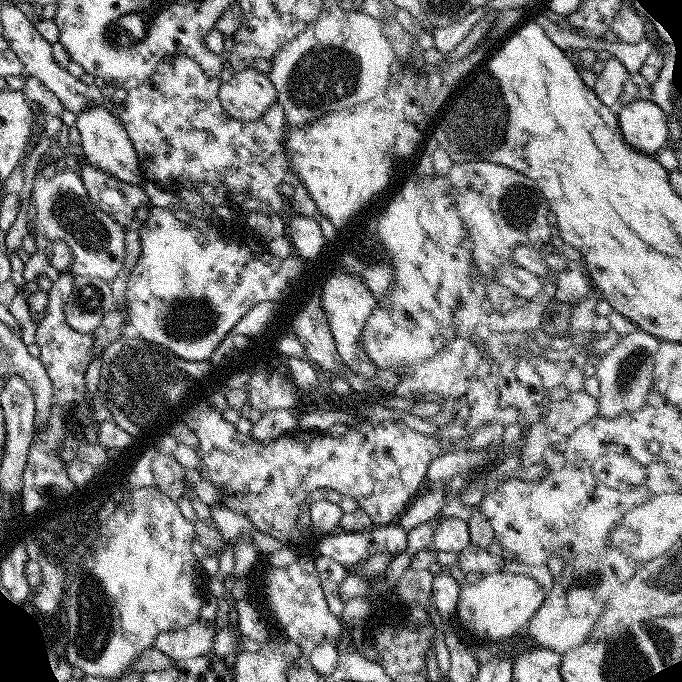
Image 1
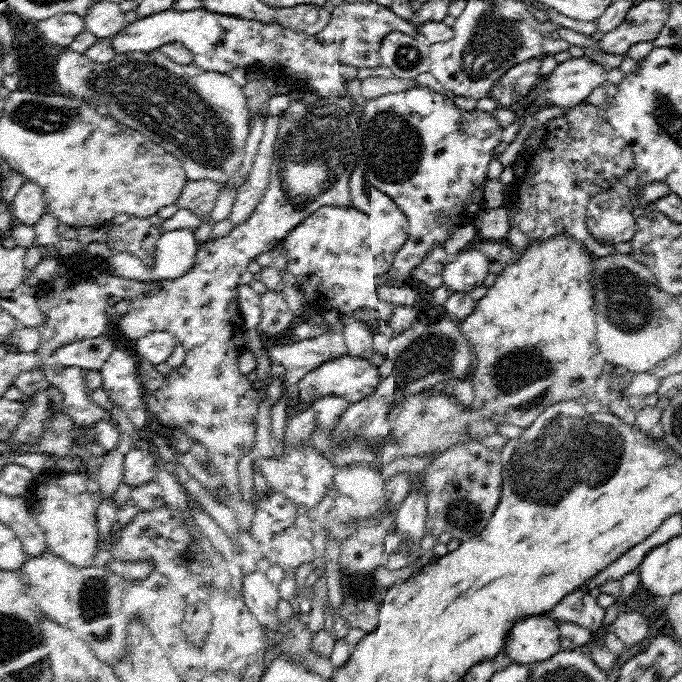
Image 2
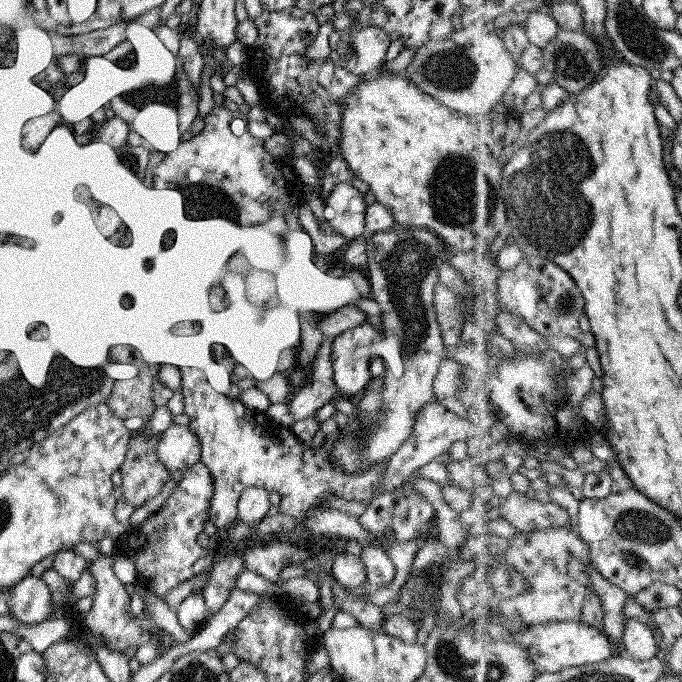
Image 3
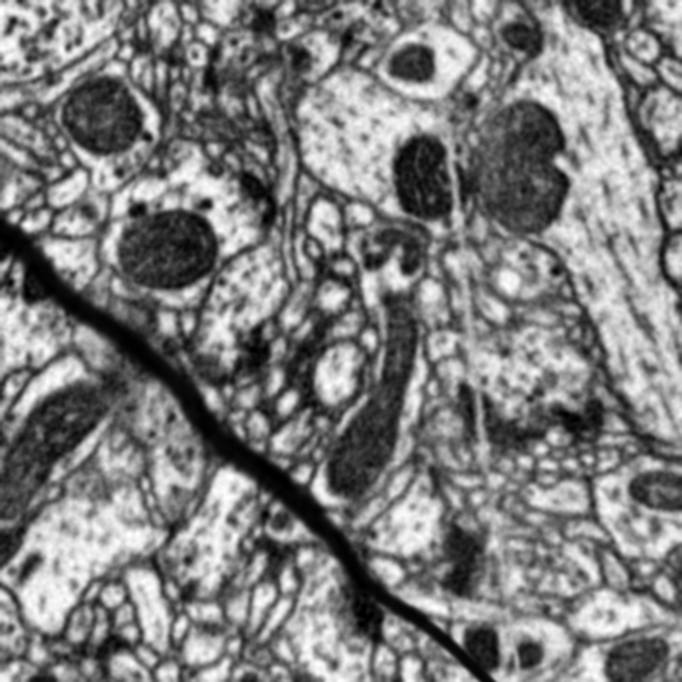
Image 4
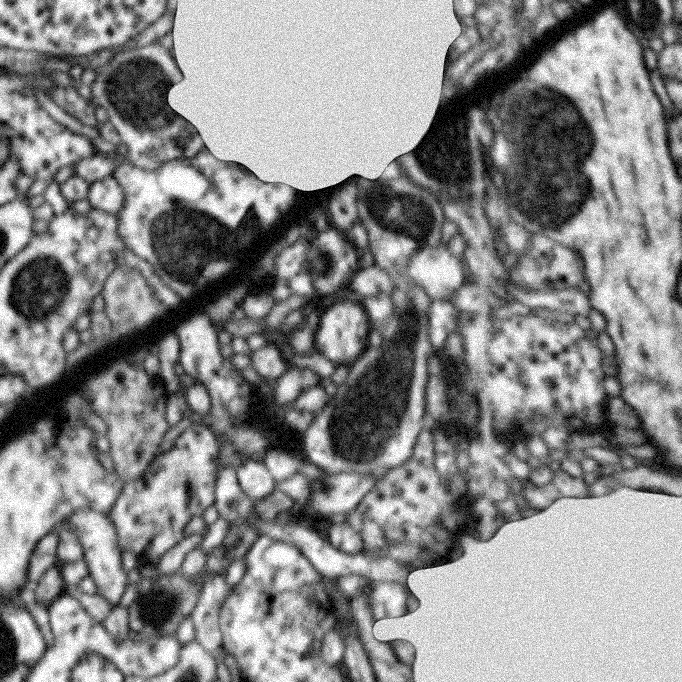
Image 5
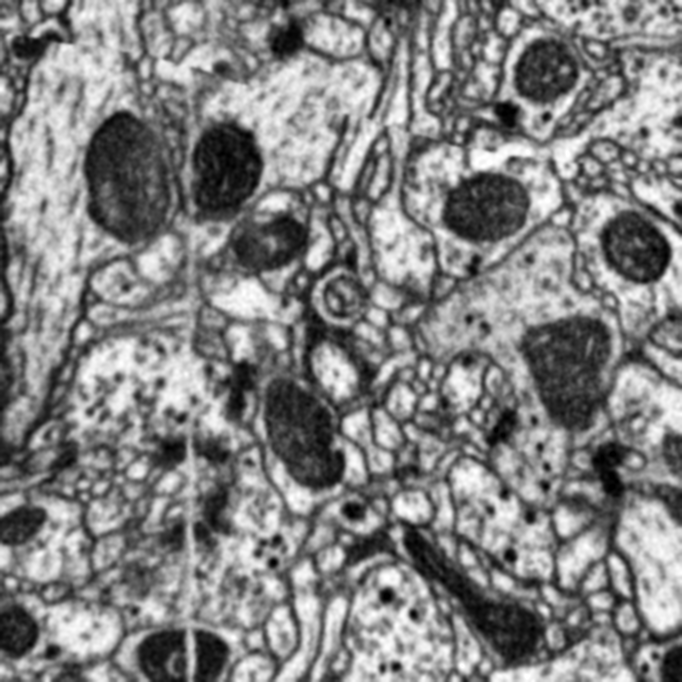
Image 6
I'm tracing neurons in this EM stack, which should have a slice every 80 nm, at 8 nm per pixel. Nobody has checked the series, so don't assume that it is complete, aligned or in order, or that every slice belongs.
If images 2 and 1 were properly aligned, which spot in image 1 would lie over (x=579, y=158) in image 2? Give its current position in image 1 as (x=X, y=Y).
(x=181, y=120)

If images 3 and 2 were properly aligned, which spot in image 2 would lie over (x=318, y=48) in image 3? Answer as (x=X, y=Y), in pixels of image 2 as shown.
(x=596, y=180)

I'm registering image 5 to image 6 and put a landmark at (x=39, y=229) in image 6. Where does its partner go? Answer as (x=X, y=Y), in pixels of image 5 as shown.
(x=638, y=214)

